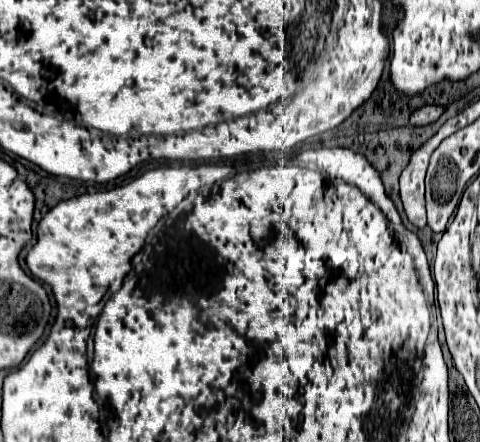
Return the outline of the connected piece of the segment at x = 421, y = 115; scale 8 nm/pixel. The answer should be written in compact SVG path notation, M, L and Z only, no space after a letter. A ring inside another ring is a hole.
M422 106L410 114L410 124L412 126L426 126L430 122L436 122L442 112L444 112L442 106Z

